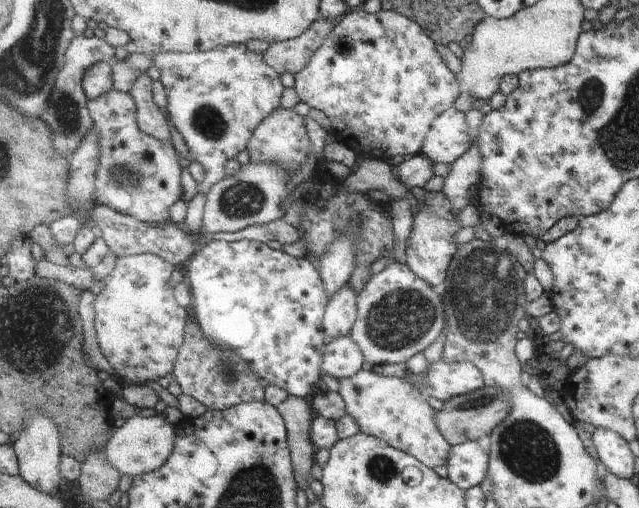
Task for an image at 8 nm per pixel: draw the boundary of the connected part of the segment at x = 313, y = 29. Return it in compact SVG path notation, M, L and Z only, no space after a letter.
M318 20L302 36L269 45L263 52L266 64L280 74L303 71L329 38L335 22Z

